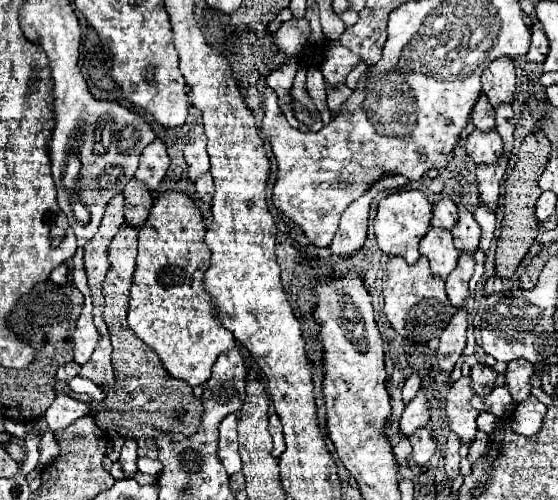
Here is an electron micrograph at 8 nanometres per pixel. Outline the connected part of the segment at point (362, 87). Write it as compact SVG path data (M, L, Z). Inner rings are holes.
M387 36L387 42L383 46L383 56L381 60L375 64L375 66L369 66L367 72L361 74L359 78L359 86L353 90L353 94L341 104L341 110L337 112L337 116L331 112L331 120L327 124L323 124L323 128L319 132L299 132L297 128L289 126L285 114L281 112L281 106L279 106L279 96L267 86L257 86L259 90L259 102L261 102L261 108L263 108L263 136L265 140L269 142L273 154L275 154L275 160L277 160L277 180L275 180L275 186L273 186L273 204L283 212L287 214L295 224L301 226L301 230L307 234L307 238L315 244L315 246L329 246L335 232L337 232L337 224L339 224L339 216L341 212L347 208L347 204L351 204L351 200L359 198L367 184L371 184L371 180L377 180L385 174L403 174L407 176L409 180L419 180L429 168L445 168L449 158L451 158L451 150L455 148L457 144L457 138L461 134L461 130L465 128L467 120L469 120L469 114L473 110L473 104L477 100L477 96L481 94L481 74L483 72L471 72L471 76L463 76L463 80L427 80L427 76L389 76L391 72L391 64L395 64L395 60L399 60L399 52L403 52L403 44L407 44L407 36Z

